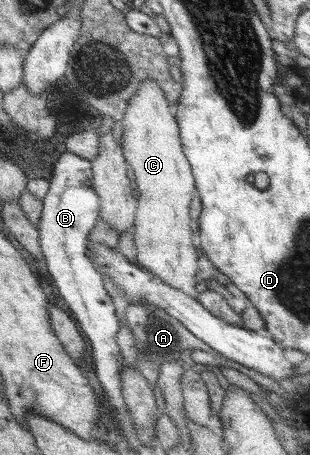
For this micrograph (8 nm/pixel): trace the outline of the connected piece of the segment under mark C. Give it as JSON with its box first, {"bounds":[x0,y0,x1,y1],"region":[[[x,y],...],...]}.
{"bounds":[121,79,200,299],"region":[[[145,79],[143,84],[137,88],[133,98],[129,100],[129,106],[127,106],[123,122],[121,122],[123,125],[123,156],[132,174],[134,185],[140,192],[133,224],[136,259],[139,265],[152,272],[171,288],[176,288],[191,298],[197,299],[200,292],[197,291],[198,282],[195,274],[199,270],[197,259],[200,251],[196,246],[193,230],[191,230],[193,220],[189,216],[189,203],[193,200],[196,186],[189,162],[183,154],[174,104],[167,102],[163,90],[155,82],[156,80],[153,79]]]}

